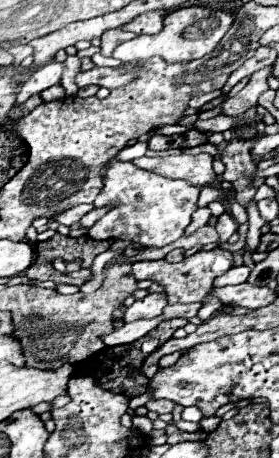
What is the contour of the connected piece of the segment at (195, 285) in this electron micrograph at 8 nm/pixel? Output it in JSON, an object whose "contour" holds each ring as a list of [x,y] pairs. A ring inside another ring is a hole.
{"contour":[[[216,247],[210,251],[198,251],[196,255],[180,261],[180,263],[166,263],[166,261],[138,261],[132,265],[132,273],[138,281],[142,279],[152,279],[160,285],[164,285],[168,303],[194,303],[194,301],[204,301],[208,291],[212,289],[212,283],[218,275],[226,273],[232,267],[232,253]]]}

